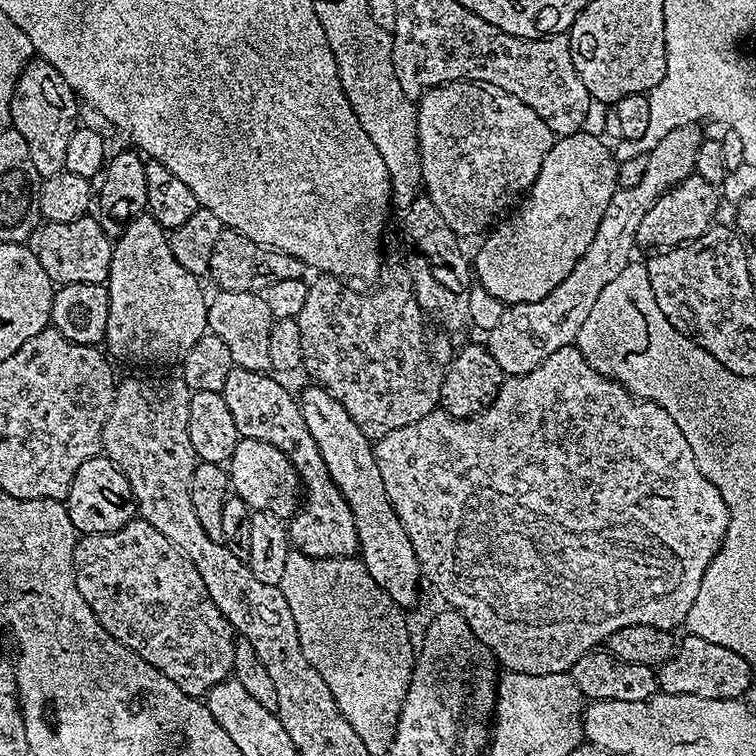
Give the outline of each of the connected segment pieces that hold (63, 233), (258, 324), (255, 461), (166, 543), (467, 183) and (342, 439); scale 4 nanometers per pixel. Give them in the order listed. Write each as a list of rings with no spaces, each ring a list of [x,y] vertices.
[[[92,214],[79,216],[74,222],[41,223],[34,236],[34,251],[38,262],[42,262],[42,270],[46,270],[56,286],[104,284],[110,270],[112,245],[113,241],[102,230],[99,219]]]
[[[222,292],[208,300],[208,332],[222,338],[225,346],[230,346],[233,365],[255,372],[270,369],[270,326],[272,315],[263,295],[258,292]]]
[[[241,438],[238,446],[234,446],[234,454],[226,465],[231,491],[253,512],[269,512],[281,518],[296,515],[298,501],[302,496],[300,475],[295,466],[278,450],[278,446],[270,446],[270,442],[258,442]]]
[[[139,518],[132,519],[126,526],[113,532],[94,532],[79,537],[74,546],[72,565],[76,575],[78,594],[86,598],[86,606],[94,610],[94,618],[116,639],[122,642],[138,658],[150,662],[154,670],[166,674],[178,690],[187,696],[207,697],[208,692],[218,682],[233,675],[234,646],[237,635],[232,624],[214,606],[198,570],[176,549],[174,542],[166,534],[158,534],[150,522]]]
[[[455,80],[425,92],[416,104],[416,125],[423,191],[461,238],[487,233],[519,205],[554,143],[550,126],[526,102],[474,80]]]
[[[308,386],[304,393],[299,393],[298,403],[302,418],[306,418],[306,430],[310,430],[310,438],[314,438],[318,454],[322,454],[322,462],[326,462],[326,470],[334,486],[338,486],[342,498],[346,498],[354,514],[354,526],[360,543],[359,559],[364,561],[370,578],[374,578],[374,582],[378,582],[378,586],[390,594],[394,603],[411,610],[420,596],[420,563],[414,554],[414,546],[410,546],[410,534],[406,534],[406,526],[402,526],[390,502],[390,494],[386,494],[373,441],[360,429],[358,422],[354,422],[354,418],[342,410],[342,402],[338,402],[338,398],[331,396],[326,389]]]

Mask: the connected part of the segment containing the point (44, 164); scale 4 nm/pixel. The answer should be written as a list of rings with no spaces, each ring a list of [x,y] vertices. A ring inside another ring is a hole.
[[[33,58],[24,65],[22,74],[12,91],[12,101],[10,102],[10,124],[22,134],[22,139],[26,141],[26,150],[30,150],[30,158],[34,161],[34,170],[38,170],[41,178],[53,176],[64,171],[66,162],[66,146],[70,142],[70,134],[78,127],[78,117],[81,105],[78,97],[72,91],[71,86],[62,78],[62,74],[50,62]]]

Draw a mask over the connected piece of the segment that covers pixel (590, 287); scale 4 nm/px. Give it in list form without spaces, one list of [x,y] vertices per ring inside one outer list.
[[[687,124],[678,130],[670,130],[670,134],[666,134],[666,138],[662,138],[662,142],[658,142],[658,146],[654,146],[654,150],[647,153],[646,170],[641,180],[635,186],[617,187],[610,198],[610,206],[606,206],[606,214],[602,214],[602,222],[598,222],[598,234],[594,234],[594,242],[586,246],[586,254],[578,258],[574,270],[566,274],[563,282],[554,286],[554,290],[550,290],[550,294],[546,294],[546,298],[538,302],[505,307],[502,318],[498,318],[498,326],[487,329],[486,347],[490,350],[490,354],[494,354],[494,362],[502,366],[505,377],[526,374],[542,366],[542,362],[546,362],[546,358],[550,358],[554,350],[562,350],[575,345],[578,330],[582,330],[582,322],[586,322],[590,310],[594,310],[594,302],[598,302],[598,294],[602,294],[602,290],[606,290],[606,286],[610,286],[610,282],[614,282],[614,278],[618,278],[618,274],[622,274],[622,270],[626,270],[626,266],[633,259],[632,248],[637,247],[638,225],[642,223],[646,210],[650,210],[650,206],[654,206],[654,202],[658,202],[658,198],[662,198],[664,192],[695,173],[698,148],[706,139],[705,133],[700,133],[700,130],[694,124]]]

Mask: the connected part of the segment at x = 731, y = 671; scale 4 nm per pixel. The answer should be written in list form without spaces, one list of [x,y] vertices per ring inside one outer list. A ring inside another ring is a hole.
[[[688,634],[685,640],[679,641],[676,653],[665,664],[660,665],[658,688],[666,694],[739,700],[754,683],[752,672],[753,665],[749,664],[746,658],[742,658],[742,654],[734,654],[734,650],[726,650],[726,646],[718,646],[715,642],[706,642],[706,638]]]

